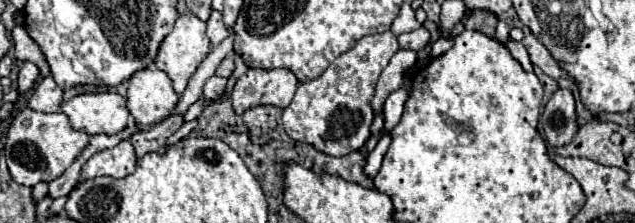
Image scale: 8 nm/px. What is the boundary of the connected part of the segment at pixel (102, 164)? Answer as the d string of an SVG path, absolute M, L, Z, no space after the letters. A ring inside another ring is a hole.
M121 141L119 145L115 145L113 149L105 149L95 153L81 171L81 181L93 179L97 175L109 175L109 177L127 177L129 173L133 173L137 165L137 157L135 157L135 149L131 145L131 141Z

